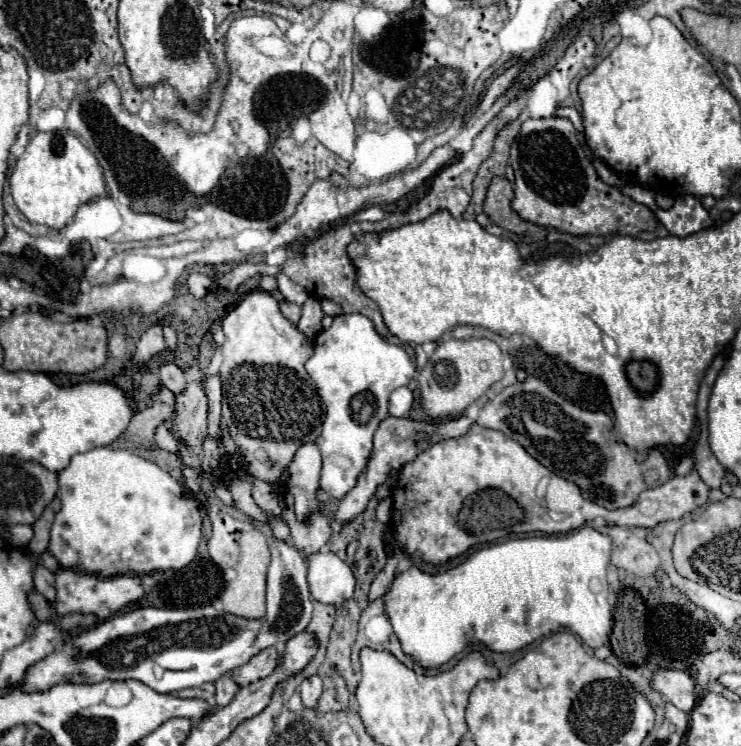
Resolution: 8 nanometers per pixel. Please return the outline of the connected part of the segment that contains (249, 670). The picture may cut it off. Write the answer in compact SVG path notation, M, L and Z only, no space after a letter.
M276 647L264 649L260 655L252 657L246 665L242 665L240 669L234 669L232 671L234 681L240 683L240 685L244 685L244 683L250 685L250 683L254 683L258 679L268 677L276 669L276 665L278 665L278 655L280 653L278 653Z

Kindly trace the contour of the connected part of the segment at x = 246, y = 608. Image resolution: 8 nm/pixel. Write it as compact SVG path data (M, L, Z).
M252 529L252 531L244 533L242 539L240 539L240 561L234 567L221 569L225 584L227 582L230 583L226 585L222 597L219 595L213 605L220 609L220 611L224 611L224 613L228 611L232 615L246 617L246 619L258 619L260 615L264 615L264 611L266 611L264 591L266 591L268 563L270 563L270 551L268 551L268 539L266 539L266 535L260 533L258 529Z

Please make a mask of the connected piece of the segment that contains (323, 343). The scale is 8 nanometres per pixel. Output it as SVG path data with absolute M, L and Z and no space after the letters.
M362 313L336 315L330 329L324 329L314 337L314 355L306 363L306 371L316 383L318 395L326 403L326 419L322 425L322 435L318 439L318 447L322 453L322 479L320 487L334 499L344 499L344 495L356 485L358 477L364 473L368 459L372 455L372 437L382 419L388 417L388 397L394 389L406 387L416 375L416 367L412 365L408 353L382 339L374 323Z

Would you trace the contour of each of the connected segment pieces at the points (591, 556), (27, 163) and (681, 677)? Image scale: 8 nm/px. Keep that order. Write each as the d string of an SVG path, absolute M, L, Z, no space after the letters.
M582 527L566 535L524 537L488 545L444 573L430 575L418 567L400 573L386 593L386 615L402 643L402 651L424 669L442 667L470 643L482 643L494 653L512 653L562 629L570 629L588 647L596 649L602 647L612 633L612 605L608 601L610 589L606 581L610 553L612 539L592 527Z
M60 131L36 133L30 139L26 151L16 161L10 175L10 191L16 207L30 223L46 225L58 231L74 221L80 205L100 197L108 197L102 167L98 165L92 151L84 147L78 137Z
M664 669L652 675L652 687L660 691L674 707L690 713L696 699L704 695L704 687L698 685L686 671Z

